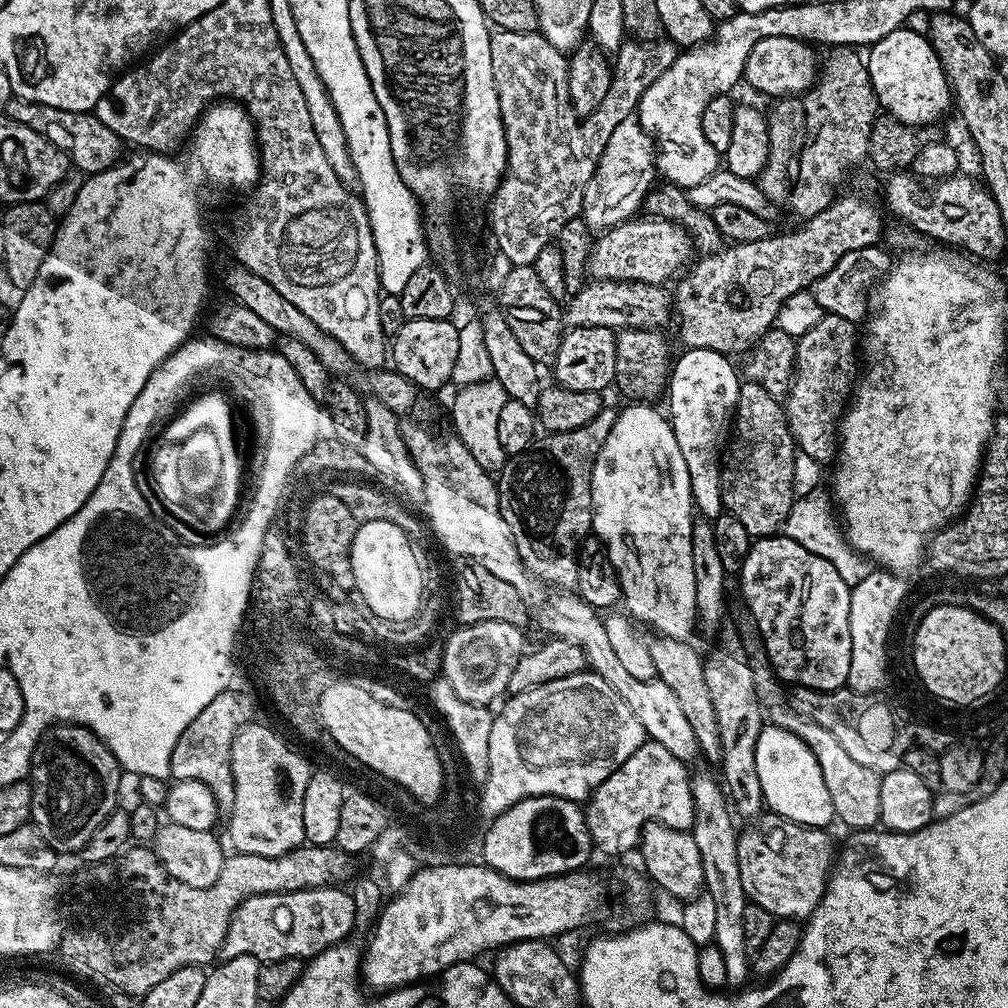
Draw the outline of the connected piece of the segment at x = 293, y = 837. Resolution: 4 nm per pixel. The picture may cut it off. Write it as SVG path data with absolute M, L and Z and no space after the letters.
M249 722L232 747L234 806L228 820L233 849L246 855L280 856L305 843L302 798L314 771L278 733L264 724Z

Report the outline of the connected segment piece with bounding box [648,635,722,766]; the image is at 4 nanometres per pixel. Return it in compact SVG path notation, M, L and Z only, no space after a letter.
M657 635L648 640L650 658L654 658L654 666L659 680L666 682L670 690L674 690L690 727L694 729L694 738L700 746L699 753L712 763L719 765L722 758L722 738L718 738L718 718L714 715L714 705L710 698L710 690L706 687L703 655L699 656L691 648L688 640L675 640L669 636Z

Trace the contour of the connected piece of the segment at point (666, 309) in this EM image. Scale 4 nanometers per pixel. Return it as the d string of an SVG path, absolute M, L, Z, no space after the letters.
M593 279L582 290L573 293L562 312L562 319L567 327L585 328L602 326L613 330L626 328L660 330L671 317L674 300L663 285L626 282L625 280Z

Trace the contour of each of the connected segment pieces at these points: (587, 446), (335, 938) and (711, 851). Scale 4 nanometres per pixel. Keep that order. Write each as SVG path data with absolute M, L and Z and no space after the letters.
M601 407L600 413L594 418L590 418L590 422L586 422L586 426L582 426L578 430L566 430L565 432L550 432L541 435L532 441L532 444L526 451L520 452L516 456L507 457L504 468L498 473L498 487L500 489L500 509L502 510L502 518L506 518L506 526L510 526L510 534L514 546L518 550L520 560L524 564L526 571L531 576L535 576L542 584L561 590L575 589L578 582L578 549L582 541L592 532L592 475L594 474L594 462L598 458L598 450L602 450L602 442L606 442L606 434L610 434L610 430L614 426L617 409Z
M340 886L262 893L260 896L252 896L240 901L240 905L237 906L228 921L226 938L219 955L225 960L239 956L252 956L261 962L294 957L311 958L324 952L327 948L333 948L336 944L345 943L356 923L358 923L358 917L352 893L345 889L343 892Z
M708 772L695 773L692 776L694 822L690 831L694 842L698 842L698 850L702 853L704 891L710 894L710 898L714 898L717 913L714 944L722 952L723 961L726 962L728 984L744 986L750 980L750 949L746 946L744 927L744 914L750 901L748 895L742 890L742 878L738 874L738 850L736 849L738 828L732 825L734 816L730 811L730 801L725 789L718 783L717 777L713 776Z

